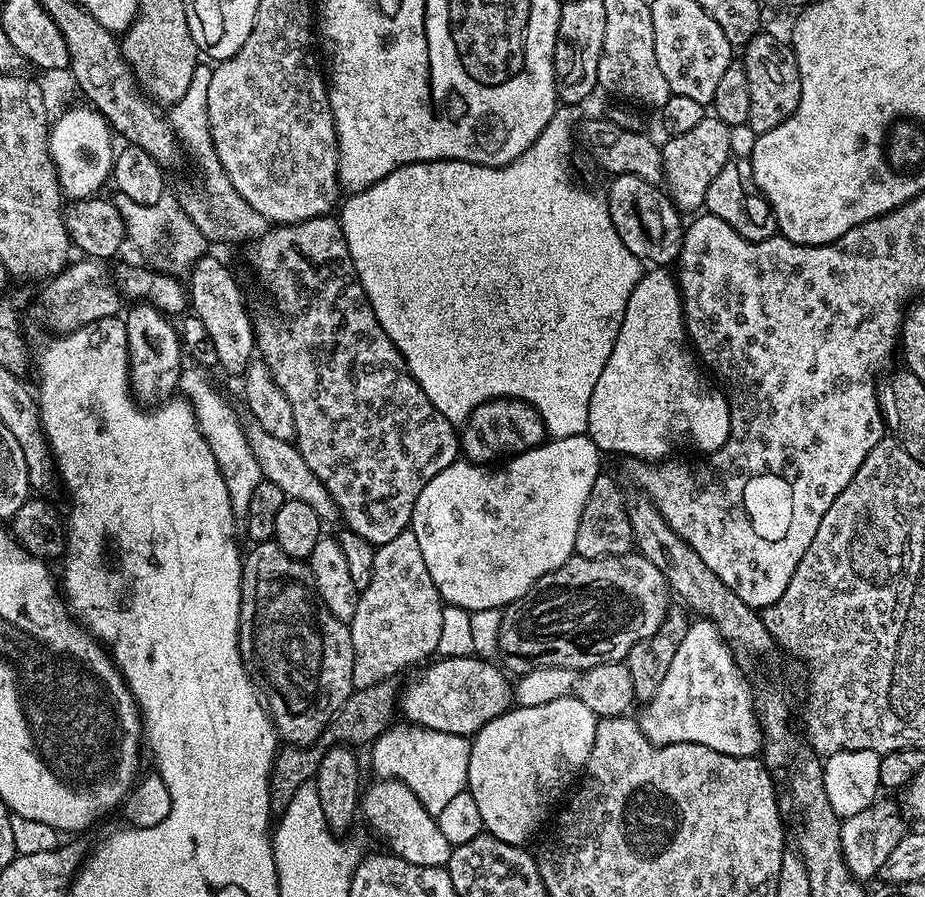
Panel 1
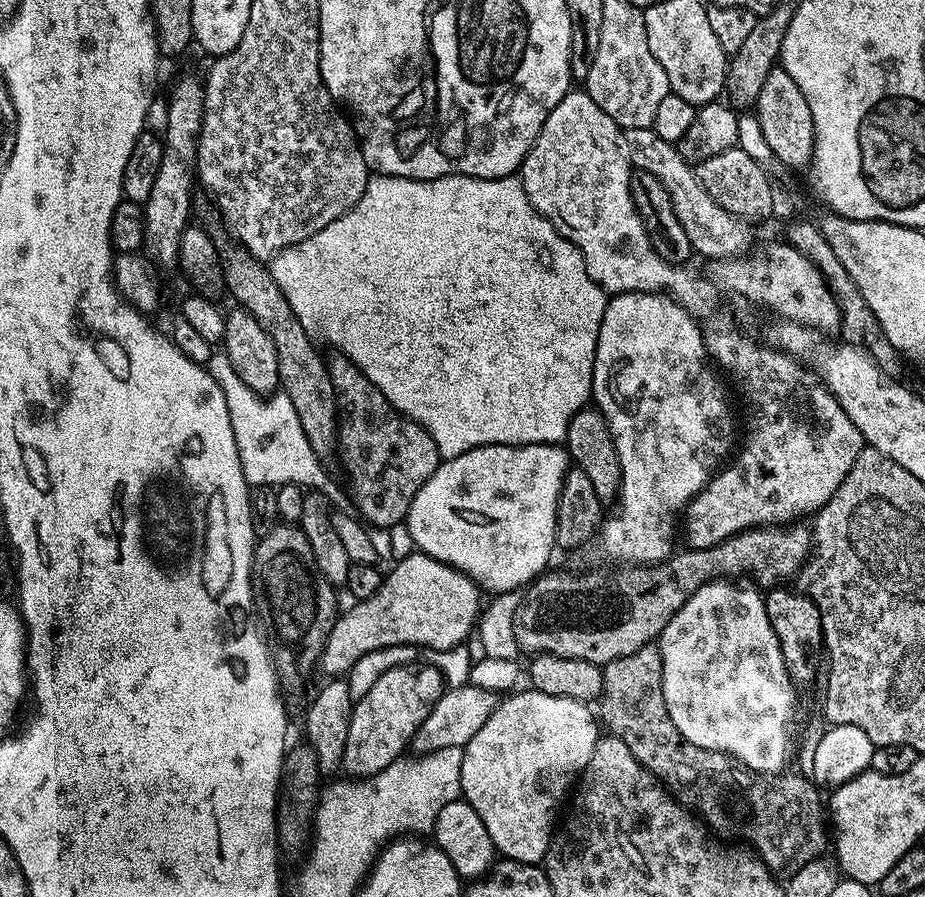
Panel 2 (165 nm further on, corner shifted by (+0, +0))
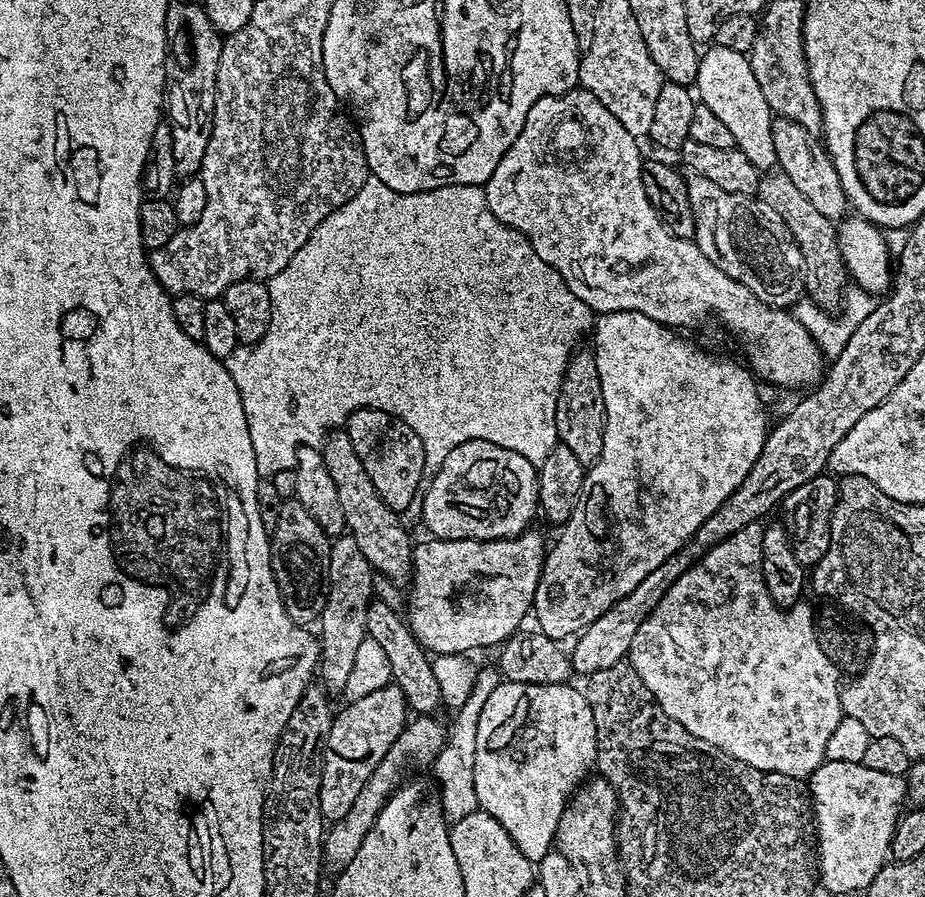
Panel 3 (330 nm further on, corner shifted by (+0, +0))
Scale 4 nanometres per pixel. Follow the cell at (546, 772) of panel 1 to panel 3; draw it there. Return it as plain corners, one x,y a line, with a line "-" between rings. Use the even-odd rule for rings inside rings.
504,680
490,698
486,698
486,706
482,706
482,718
478,718
478,747
474,750
474,790
478,794
479,811
490,814
510,834
514,846
526,858
538,862
546,858
546,854
553,851
556,843
556,831
560,825
560,819
564,809
568,807
575,791
585,783
586,777
593,771
596,762
596,731
594,730
594,714
588,705
588,699
578,687
572,688
571,683
566,684
523,684
522,682
510,682

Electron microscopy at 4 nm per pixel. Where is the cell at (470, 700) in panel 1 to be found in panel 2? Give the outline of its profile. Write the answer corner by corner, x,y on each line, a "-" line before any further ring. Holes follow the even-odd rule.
431,662
420,663
400,664
397,668
386,670
386,674
382,674
382,678
378,678
378,682
374,682
373,688
366,693
366,698
355,701
341,760
343,771
349,777
373,776
401,759
418,726
426,722
430,710
434,710
438,698
446,691
439,670

